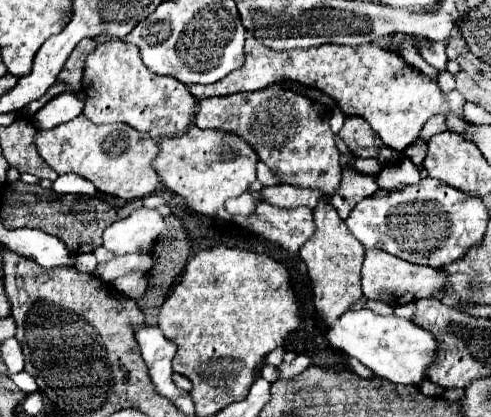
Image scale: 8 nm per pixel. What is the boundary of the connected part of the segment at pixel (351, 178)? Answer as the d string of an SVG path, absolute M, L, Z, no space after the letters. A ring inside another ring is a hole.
M349 158L349 160L343 162L341 184L339 184L339 190L335 190L335 192L329 196L329 204L331 204L331 206L339 212L339 216L345 220L357 202L361 202L361 200L367 198L367 196L373 196L377 190L379 190L377 176L359 172L359 170L353 166L353 160Z

